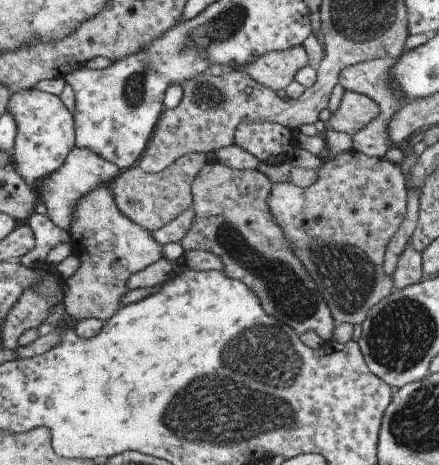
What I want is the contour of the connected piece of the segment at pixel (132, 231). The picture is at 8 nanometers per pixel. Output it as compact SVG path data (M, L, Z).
M99 186L80 198L69 231L80 264L73 275L62 281L64 311L73 320L106 320L122 308L122 296L129 291L128 277L162 257L162 247L154 242L150 233L117 209L109 186Z

